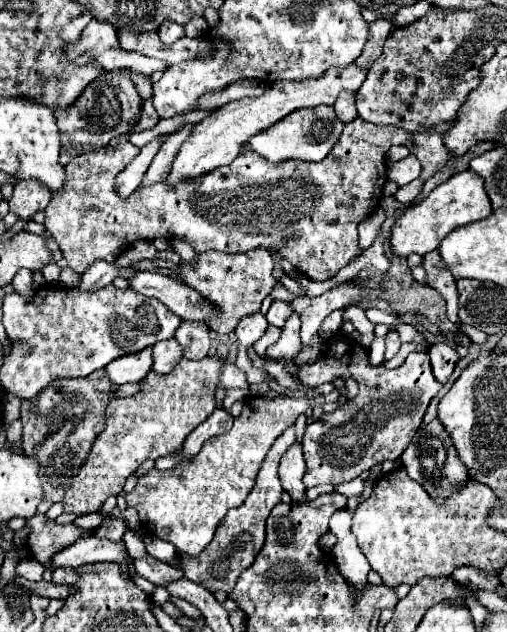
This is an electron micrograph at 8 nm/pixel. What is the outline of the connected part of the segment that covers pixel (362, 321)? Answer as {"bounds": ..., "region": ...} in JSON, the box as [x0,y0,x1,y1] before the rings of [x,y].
{"bounds":[343,306,373,346],"region":[[[349,306],[349,308],[345,308],[345,312],[343,312],[343,322],[351,322],[351,324],[355,326],[355,330],[361,332],[361,336],[363,336],[361,344],[363,344],[363,346],[369,346],[369,344],[373,342],[373,324],[367,320],[363,308],[359,308],[359,306]]]}

